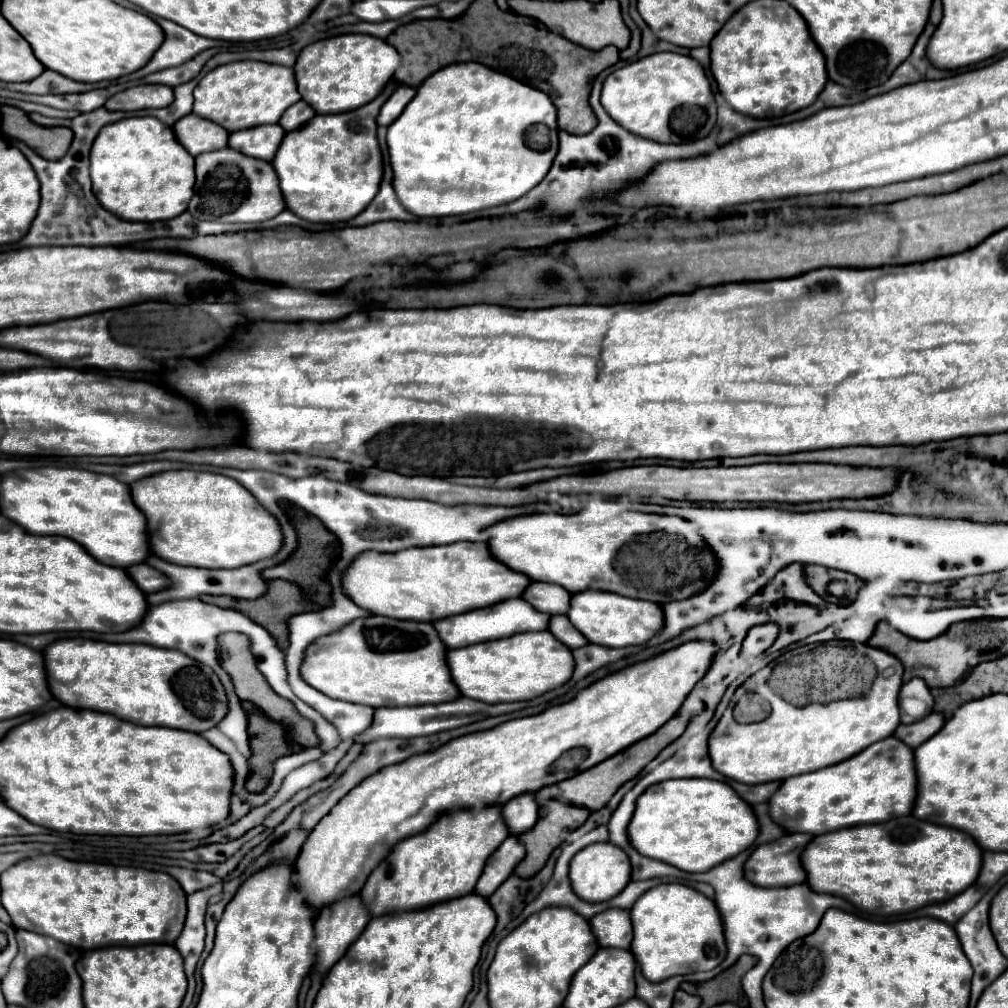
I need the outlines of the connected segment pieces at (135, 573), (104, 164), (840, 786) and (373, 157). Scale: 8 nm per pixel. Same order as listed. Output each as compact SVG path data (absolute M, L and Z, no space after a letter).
M140 563L140 565L134 565L134 567L128 567L126 569L130 579L144 591L144 593L154 593L154 591L160 591L164 587L168 587L168 579L156 571L154 567L146 565L146 563Z
M128 117L102 127L90 153L92 191L102 207L126 221L164 221L182 215L194 195L194 157L178 143L174 129L154 117Z
M888 737L842 763L782 781L768 801L768 813L788 833L824 835L844 827L882 823L892 817L910 815L914 799L914 753L900 739Z
M392 81L380 97L356 111L316 115L304 127L286 133L286 139L274 157L274 169L290 211L308 221L332 223L348 221L370 205L382 181L382 153L376 139L376 117L390 93Z

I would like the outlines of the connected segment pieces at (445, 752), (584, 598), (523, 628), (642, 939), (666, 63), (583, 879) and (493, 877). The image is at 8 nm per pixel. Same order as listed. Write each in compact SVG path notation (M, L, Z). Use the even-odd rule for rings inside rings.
M712 639L688 641L674 649L668 649L652 659L628 665L616 673L606 675L604 679L594 681L592 685L578 691L578 695L562 705L550 707L538 715L506 721L494 729L470 733L450 743L438 747L436 751L414 755L398 765L384 767L382 771L364 779L354 787L310 833L296 859L294 885L302 891L304 899L314 907L322 909L330 901L358 893L366 883L370 871L392 851L398 839L422 833L440 813L462 807L486 807L490 803L508 803L514 795L534 793L544 785L558 783L568 773L580 773L596 763L624 751L636 741L658 731L666 721L670 721L686 695L692 691L694 683L706 675L712 665L712 659L718 651L718 645Z
M580 591L570 597L568 619L578 631L588 639L588 643L604 645L604 647L628 647L628 645L644 645L650 637L654 637L664 623L662 609L656 603L630 599L606 591Z
M506 599L504 603L496 603L494 607L482 607L482 609L466 611L466 615L454 615L450 619L438 619L432 625L448 649L458 649L458 647L468 647L468 645L482 643L482 641L510 637L516 633L546 631L548 619L550 619L548 615L534 611L534 607L530 607L530 603L526 603L524 599Z
M662 883L646 891L632 905L630 921L634 927L630 951L642 975L652 983L660 983L674 975L710 971L726 957L726 941L714 903L686 885Z
M654 53L612 71L604 81L600 99L616 123L658 143L704 139L716 125L716 103L710 83L700 63L680 53Z
M594 843L584 847L572 861L570 861L570 883L574 893L588 903L602 903L616 897L626 883L630 881L630 861L626 859L624 851L618 847L610 847L610 843Z
M508 835L506 841L486 861L484 873L480 875L478 887L474 891L482 897L490 897L500 887L500 883L504 883L512 875L522 857L524 845L518 841L518 835Z

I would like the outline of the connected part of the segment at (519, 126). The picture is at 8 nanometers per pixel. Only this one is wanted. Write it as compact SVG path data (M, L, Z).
M454 63L418 87L412 103L388 127L386 139L400 203L418 217L460 215L514 201L546 177L558 153L556 107L544 91L518 83L482 63Z

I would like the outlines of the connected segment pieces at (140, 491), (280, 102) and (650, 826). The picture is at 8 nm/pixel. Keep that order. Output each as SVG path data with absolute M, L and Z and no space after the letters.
M164 471L130 485L148 523L150 551L168 563L192 567L242 567L272 557L282 545L278 521L238 481L206 471Z
M234 61L204 75L194 89L194 113L226 127L228 131L278 123L282 113L300 101L294 69L264 61Z
M678 779L650 785L638 799L628 823L630 845L644 857L670 863L688 873L702 873L710 867L746 851L758 835L758 821L752 807L736 791L710 779Z

